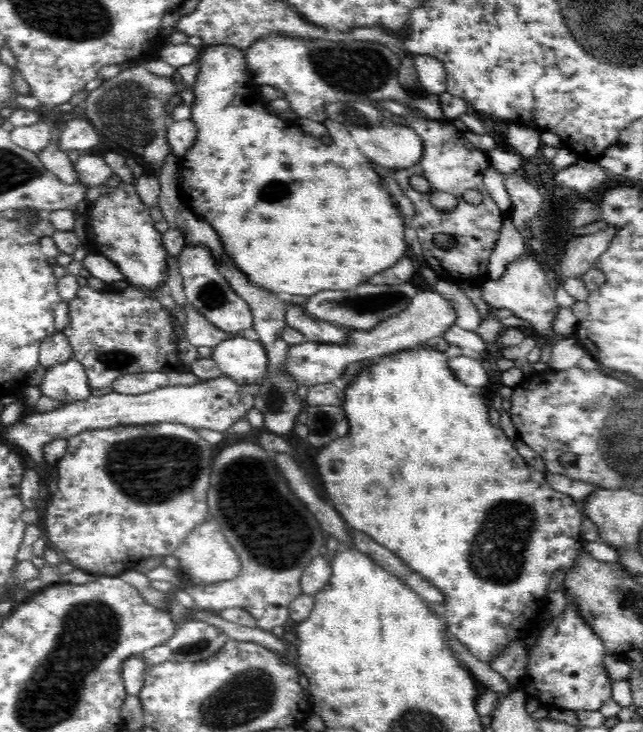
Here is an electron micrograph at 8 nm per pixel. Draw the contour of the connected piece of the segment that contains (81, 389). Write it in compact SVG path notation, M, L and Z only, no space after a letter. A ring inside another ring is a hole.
M76 359L50 366L46 371L43 382L39 385L41 397L35 402L38 412L83 401L91 395L86 369Z

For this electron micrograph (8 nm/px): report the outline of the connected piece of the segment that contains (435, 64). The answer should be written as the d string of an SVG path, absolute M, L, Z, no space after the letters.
M415 54L413 63L421 84L421 90L439 95L446 92L446 69L442 62L427 54Z

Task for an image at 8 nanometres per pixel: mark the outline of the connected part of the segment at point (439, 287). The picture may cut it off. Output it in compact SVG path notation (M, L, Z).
M436 276L434 288L438 294L451 302L454 313L458 316L455 326L466 331L476 332L483 319L479 314L476 303L462 291L462 287L458 287L456 283L446 282Z

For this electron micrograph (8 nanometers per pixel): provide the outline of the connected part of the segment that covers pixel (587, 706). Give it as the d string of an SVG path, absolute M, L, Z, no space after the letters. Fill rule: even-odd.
M567 597L566 610L553 617L546 626L539 626L540 634L528 652L523 690L548 710L600 710L612 696L612 681L608 677L604 656L604 641L594 634L583 618L575 612Z

